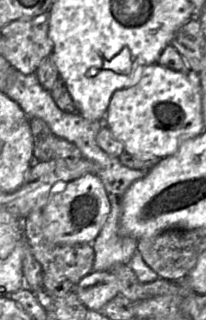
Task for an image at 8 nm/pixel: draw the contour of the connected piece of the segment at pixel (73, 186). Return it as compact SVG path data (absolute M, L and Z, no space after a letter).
M85 174L73 181L56 187L57 192L53 193L43 212L43 232L46 239L57 245L73 245L78 243L92 243L99 235L105 220L110 212L110 202L102 180L96 174Z

